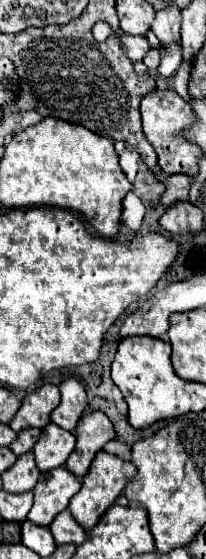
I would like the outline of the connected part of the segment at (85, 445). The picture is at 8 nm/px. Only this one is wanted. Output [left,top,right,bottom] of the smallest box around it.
[66,412,114,478]

